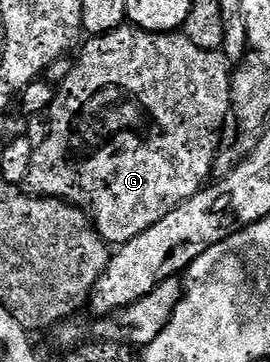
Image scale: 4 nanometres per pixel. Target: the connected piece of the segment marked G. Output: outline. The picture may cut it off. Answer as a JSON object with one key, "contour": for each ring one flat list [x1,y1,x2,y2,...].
{"contour":[[124,24,108,34,92,37,90,41,91,43,87,47,84,45,78,51,73,72,70,72,69,76,56,89,55,99,49,111,47,139,45,144,35,147,33,164,29,164,29,176,25,186,30,193,38,197,61,198,64,202,78,204,93,219,96,230,103,235,104,242,122,244,135,237,137,233,135,218,144,214,144,218,141,220,142,225,151,226,157,220,169,216,171,210,175,210,185,200,189,200,197,191,204,189,205,183,208,181,206,178,212,177,225,123,231,117,233,63,220,51,197,48,197,44,189,44,189,40,181,32,141,30,138,26,130,24]]}

